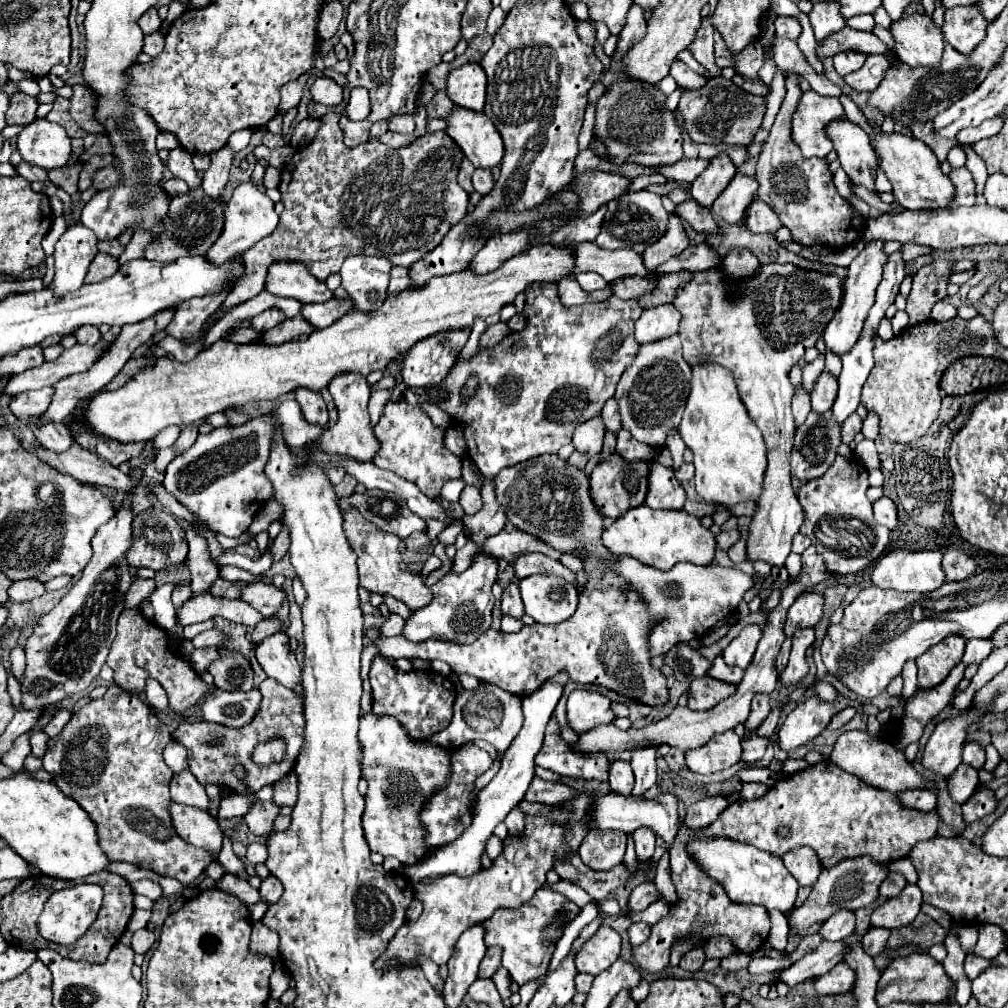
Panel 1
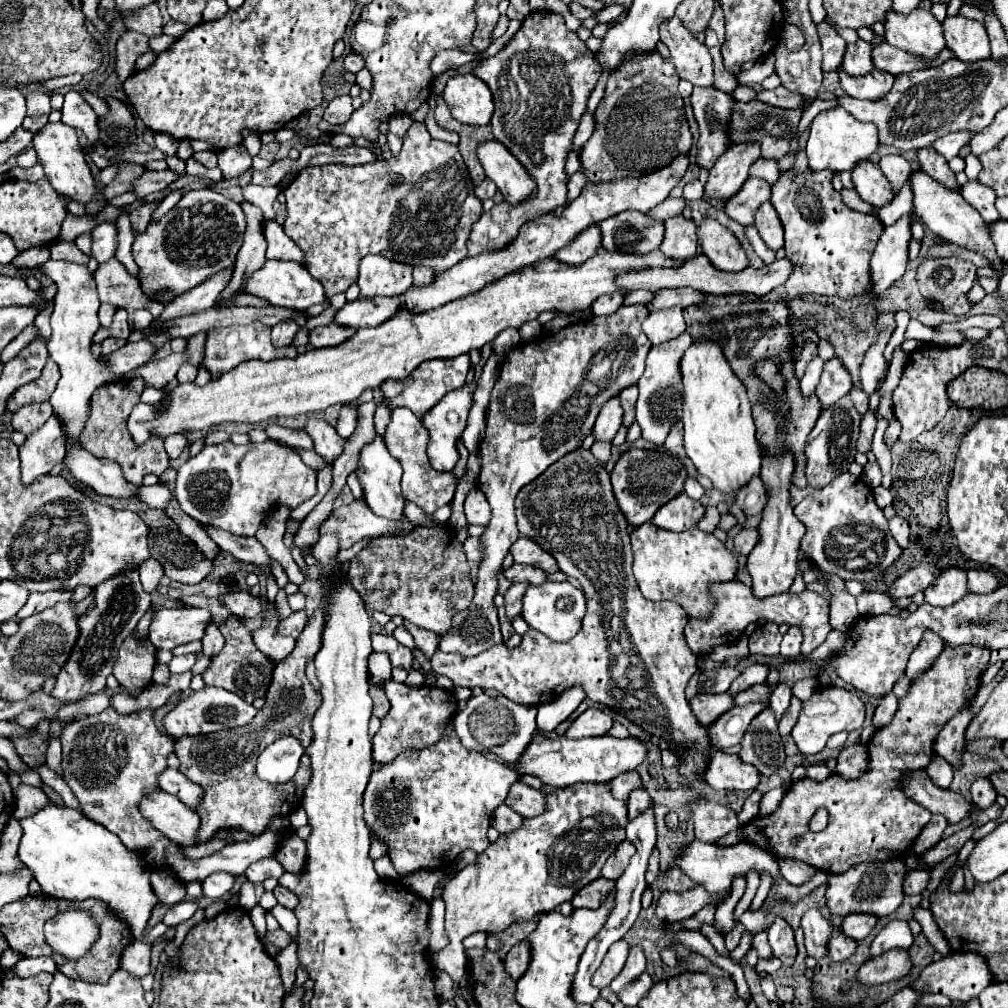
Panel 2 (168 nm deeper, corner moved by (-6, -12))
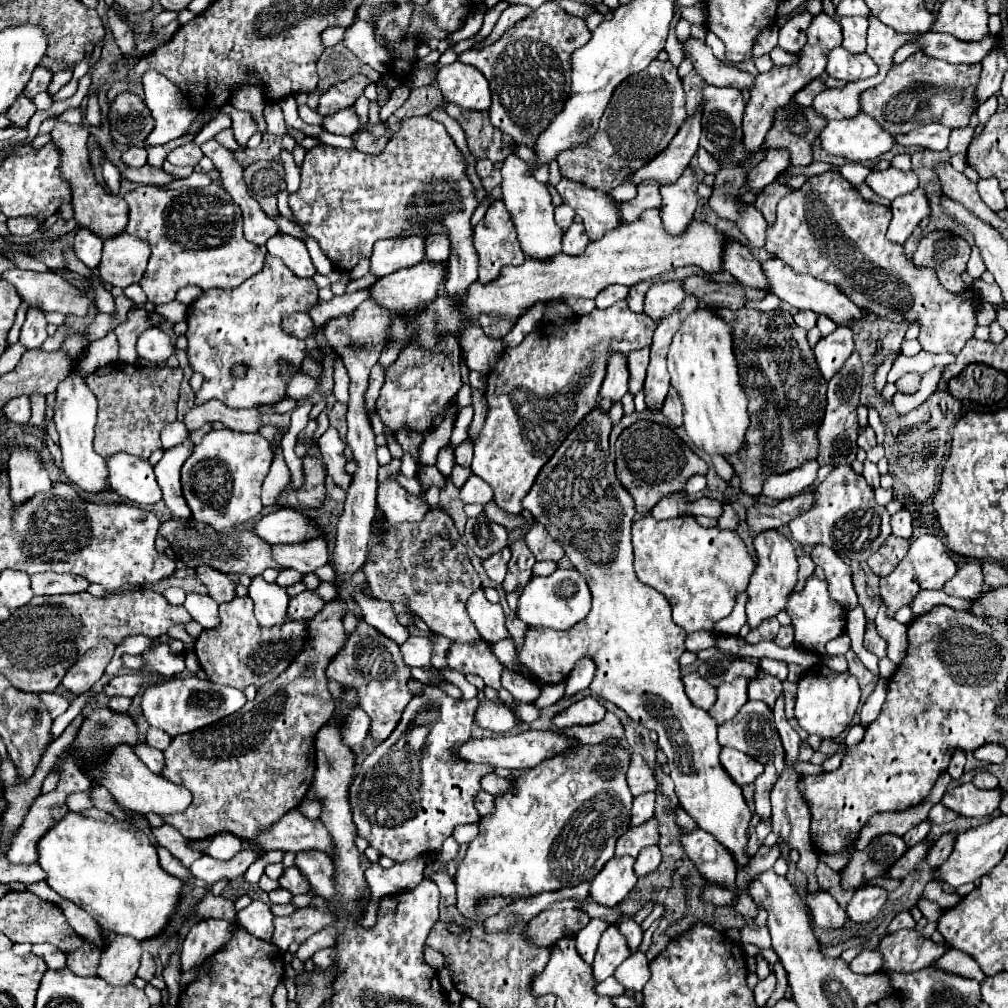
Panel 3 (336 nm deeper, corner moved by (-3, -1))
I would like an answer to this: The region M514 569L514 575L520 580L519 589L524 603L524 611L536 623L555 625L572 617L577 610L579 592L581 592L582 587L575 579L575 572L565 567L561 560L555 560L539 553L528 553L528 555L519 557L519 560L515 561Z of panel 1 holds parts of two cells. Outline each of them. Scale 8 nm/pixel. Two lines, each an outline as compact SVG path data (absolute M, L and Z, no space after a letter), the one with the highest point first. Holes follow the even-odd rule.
M528 553L528 555L519 557L514 563L514 575L520 580L531 575L548 575L560 577L568 581L581 592L582 587L577 583L575 572L570 571L561 560L555 560L539 553Z
M531 575L520 579L524 611L541 625L555 625L577 610L579 590L560 577Z

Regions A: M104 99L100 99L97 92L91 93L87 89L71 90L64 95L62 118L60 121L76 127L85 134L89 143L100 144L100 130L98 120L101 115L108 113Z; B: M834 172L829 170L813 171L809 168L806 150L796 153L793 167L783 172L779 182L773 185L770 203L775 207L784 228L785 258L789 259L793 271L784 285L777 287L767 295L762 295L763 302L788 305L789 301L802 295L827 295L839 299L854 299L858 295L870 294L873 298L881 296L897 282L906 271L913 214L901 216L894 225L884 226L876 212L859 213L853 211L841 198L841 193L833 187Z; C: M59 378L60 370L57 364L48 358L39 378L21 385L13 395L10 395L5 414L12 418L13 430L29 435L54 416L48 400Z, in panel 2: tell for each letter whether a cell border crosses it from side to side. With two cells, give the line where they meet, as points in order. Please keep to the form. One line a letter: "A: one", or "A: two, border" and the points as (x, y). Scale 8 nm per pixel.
A: two, border (80, 91), (79, 93), (91, 108), (100, 115)
B: two, border (884, 226), (869, 261), (870, 293)
C: two, border (47, 401), (24, 404), (10, 415)

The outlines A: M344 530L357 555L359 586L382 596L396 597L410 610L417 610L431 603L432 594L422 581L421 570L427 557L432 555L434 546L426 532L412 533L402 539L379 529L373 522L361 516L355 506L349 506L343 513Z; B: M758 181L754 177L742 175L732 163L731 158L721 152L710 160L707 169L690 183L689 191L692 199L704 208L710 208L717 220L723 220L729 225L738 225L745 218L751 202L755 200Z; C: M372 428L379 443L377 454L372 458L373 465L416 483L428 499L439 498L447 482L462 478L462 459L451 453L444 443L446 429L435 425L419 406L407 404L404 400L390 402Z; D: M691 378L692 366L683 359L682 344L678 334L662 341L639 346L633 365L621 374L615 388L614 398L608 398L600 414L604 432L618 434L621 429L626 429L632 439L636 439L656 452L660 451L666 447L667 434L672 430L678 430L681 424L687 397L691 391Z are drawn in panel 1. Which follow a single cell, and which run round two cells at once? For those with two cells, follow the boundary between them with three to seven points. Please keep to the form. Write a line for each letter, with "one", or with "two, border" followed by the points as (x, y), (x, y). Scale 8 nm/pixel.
A: one
B: two, border (737, 171), (724, 189), (710, 207)
C: one
D: two, border (614, 397), (619, 413), (622, 428)

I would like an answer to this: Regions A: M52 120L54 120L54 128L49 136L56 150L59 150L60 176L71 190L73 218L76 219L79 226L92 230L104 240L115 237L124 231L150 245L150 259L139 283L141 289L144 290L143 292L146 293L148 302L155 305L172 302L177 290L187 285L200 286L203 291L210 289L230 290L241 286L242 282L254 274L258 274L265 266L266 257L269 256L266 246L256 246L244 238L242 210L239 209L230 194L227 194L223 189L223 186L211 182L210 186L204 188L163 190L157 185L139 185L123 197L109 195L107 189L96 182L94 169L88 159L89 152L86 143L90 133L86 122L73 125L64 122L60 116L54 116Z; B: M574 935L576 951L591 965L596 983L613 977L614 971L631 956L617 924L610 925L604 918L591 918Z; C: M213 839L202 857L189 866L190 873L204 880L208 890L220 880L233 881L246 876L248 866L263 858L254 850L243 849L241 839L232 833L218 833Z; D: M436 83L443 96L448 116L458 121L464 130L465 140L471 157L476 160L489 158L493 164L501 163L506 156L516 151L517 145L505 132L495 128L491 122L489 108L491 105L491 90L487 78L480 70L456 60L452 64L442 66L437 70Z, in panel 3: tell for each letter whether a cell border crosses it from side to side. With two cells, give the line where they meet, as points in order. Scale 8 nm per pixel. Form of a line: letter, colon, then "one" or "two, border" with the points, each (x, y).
A: two, border (123, 196), (123, 200), (127, 205), (127, 222), (123, 230)
B: two, border (610, 926), (599, 937), (591, 965)
C: two, border (242, 848), (228, 860), (219, 860), (205, 853)
D: two, border (446, 102), (450, 101), (455, 105), (468, 109), (488, 111)

